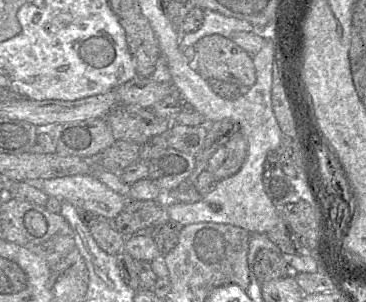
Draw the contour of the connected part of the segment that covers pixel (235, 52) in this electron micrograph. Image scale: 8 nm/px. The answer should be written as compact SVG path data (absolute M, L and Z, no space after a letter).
M218 34L196 42L197 71L205 79L218 79L248 90L256 81L253 56L231 39Z

